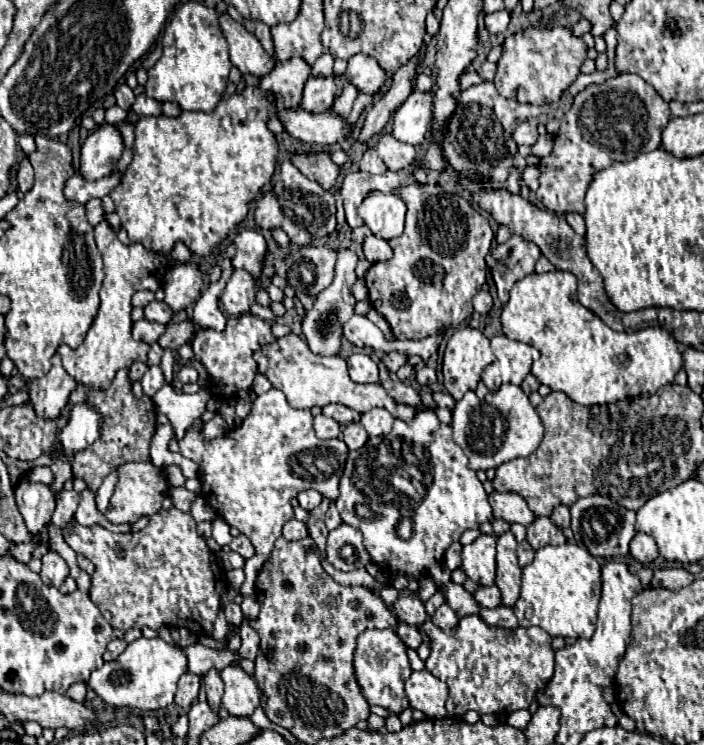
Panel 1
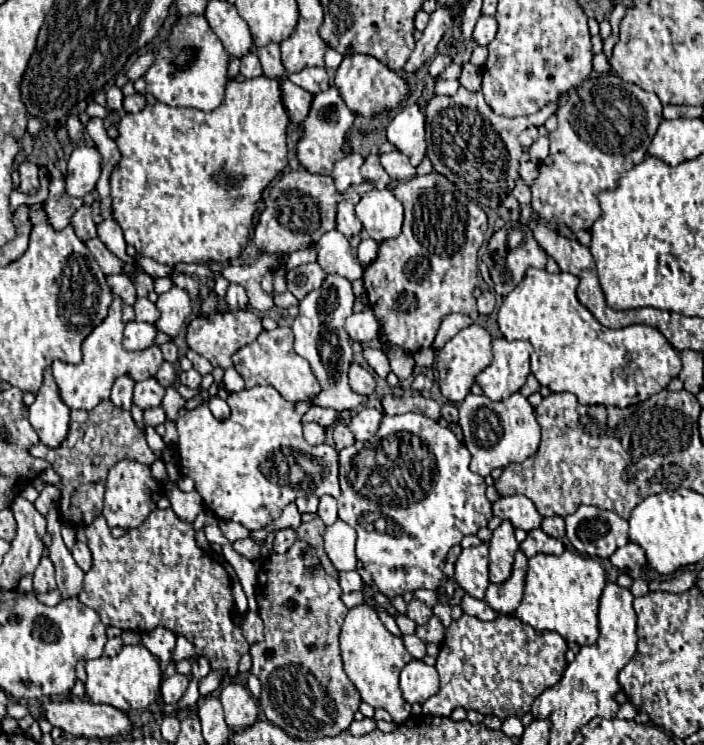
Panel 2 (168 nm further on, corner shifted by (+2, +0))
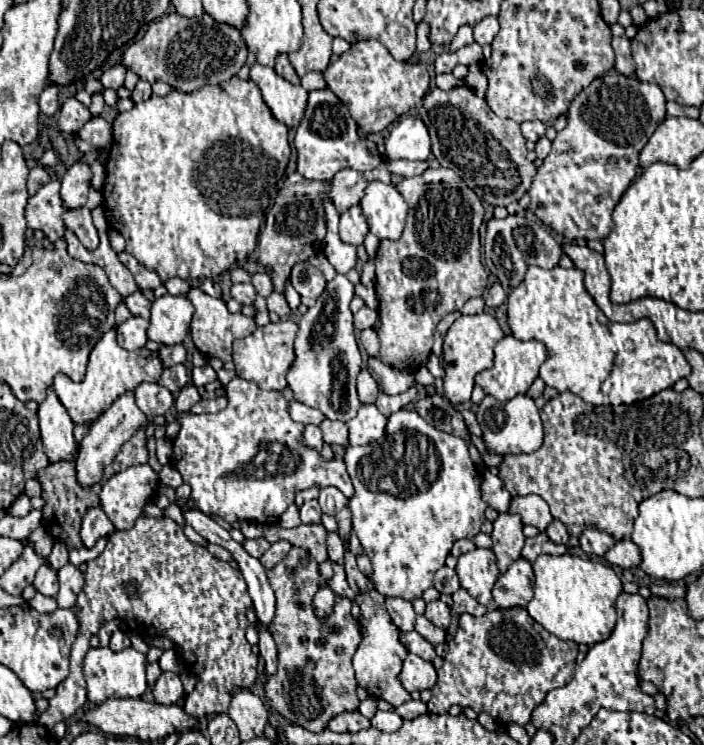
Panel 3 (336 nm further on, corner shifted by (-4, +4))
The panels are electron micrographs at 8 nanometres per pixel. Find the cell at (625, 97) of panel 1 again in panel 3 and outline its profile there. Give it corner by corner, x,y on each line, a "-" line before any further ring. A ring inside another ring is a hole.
610,70
608,74
596,78
580,94
576,94
566,112
566,118
566,128
560,130
554,138
552,152
538,168
528,190
532,198
530,208
546,226
570,240
604,240
604,236
608,236
608,232
612,230
612,210
636,176
640,150
666,118
666,100
656,84
642,82
636,76
622,76
616,70

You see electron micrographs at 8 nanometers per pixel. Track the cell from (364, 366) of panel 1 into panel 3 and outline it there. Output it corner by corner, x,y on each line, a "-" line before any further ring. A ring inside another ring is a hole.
362,370
358,374
358,396
362,404
372,404
378,396
378,382
374,380
374,376
370,374
370,370

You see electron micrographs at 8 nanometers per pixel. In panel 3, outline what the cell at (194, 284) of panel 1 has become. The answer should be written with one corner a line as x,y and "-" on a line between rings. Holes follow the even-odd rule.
164,294
162,298
156,298
152,304
148,338
166,346
180,344
188,334
192,312
192,302
184,294

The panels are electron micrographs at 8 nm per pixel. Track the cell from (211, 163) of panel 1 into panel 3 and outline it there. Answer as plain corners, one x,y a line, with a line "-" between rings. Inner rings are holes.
232,76
230,80
222,84
204,86
194,92
172,90
168,96
162,96
162,98
150,96
148,100
136,104
132,110
120,112
118,118
114,120
112,134
114,134
114,142
112,142
108,162
106,162
106,186
102,190
104,214
106,214
108,224
126,238
126,252
132,254
140,264
158,272
162,280
168,280
172,276
180,276
184,280
204,280
204,278
216,280
216,276
226,272
232,264
240,264
242,260
248,258
248,254
254,252
258,230
264,218
264,210
270,204
268,190
276,190
276,184
284,176
284,170
288,166
292,152
288,144
288,126
274,118
274,114
262,100
260,88
250,78
242,80
238,76

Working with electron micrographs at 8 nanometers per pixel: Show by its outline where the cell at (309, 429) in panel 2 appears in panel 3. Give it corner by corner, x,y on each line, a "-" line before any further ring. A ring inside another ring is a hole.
308,424
306,430
304,430
304,444
308,444
310,448
314,448
314,450
320,452
322,450
322,444
324,444
322,430
318,426
314,426
314,424

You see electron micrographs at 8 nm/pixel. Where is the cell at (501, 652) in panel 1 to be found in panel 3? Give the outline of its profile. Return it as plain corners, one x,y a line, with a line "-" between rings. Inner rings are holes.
490,608
482,618
470,614
460,616
460,626
450,642
450,650
444,656
444,666
438,670
438,682
432,688
432,698
428,710
432,714
446,714
450,706
460,704
462,708
472,708
474,712
486,712
500,724
516,722
526,726
530,722
532,710
544,700
544,696
560,686
566,686
574,676
572,664
572,640
562,640
540,628
524,608

